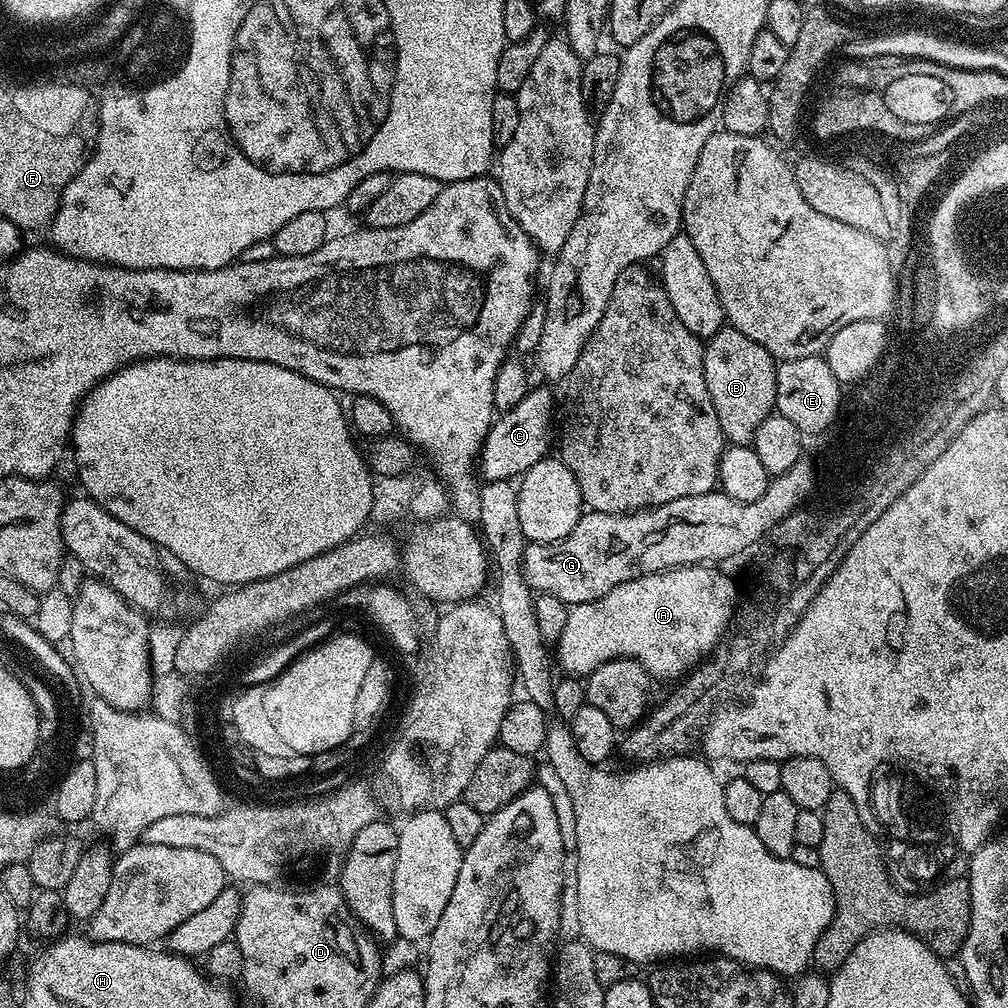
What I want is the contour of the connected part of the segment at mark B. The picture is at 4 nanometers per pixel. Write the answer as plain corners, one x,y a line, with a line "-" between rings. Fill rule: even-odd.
725,326
707,337
704,344
706,390
710,390
710,402
714,402
714,414
718,414
718,422
729,445
751,445
758,428
766,422
768,416
773,415
776,407
777,365
777,361
765,348
758,346
758,342
746,338
746,334
742,334
737,328

